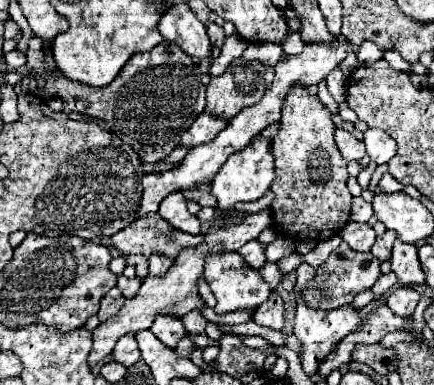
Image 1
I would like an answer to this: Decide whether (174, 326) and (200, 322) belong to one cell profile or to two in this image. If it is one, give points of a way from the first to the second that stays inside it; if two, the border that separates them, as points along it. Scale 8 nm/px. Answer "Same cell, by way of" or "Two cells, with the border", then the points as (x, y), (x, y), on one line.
Two cells, with the border (182, 317), (182, 320), (184, 321), (184, 326), (188, 331), (188, 335)

